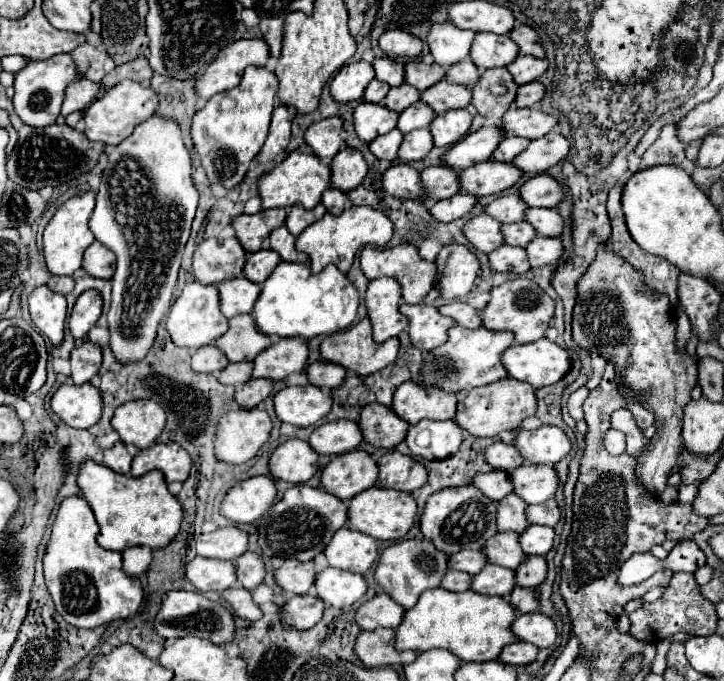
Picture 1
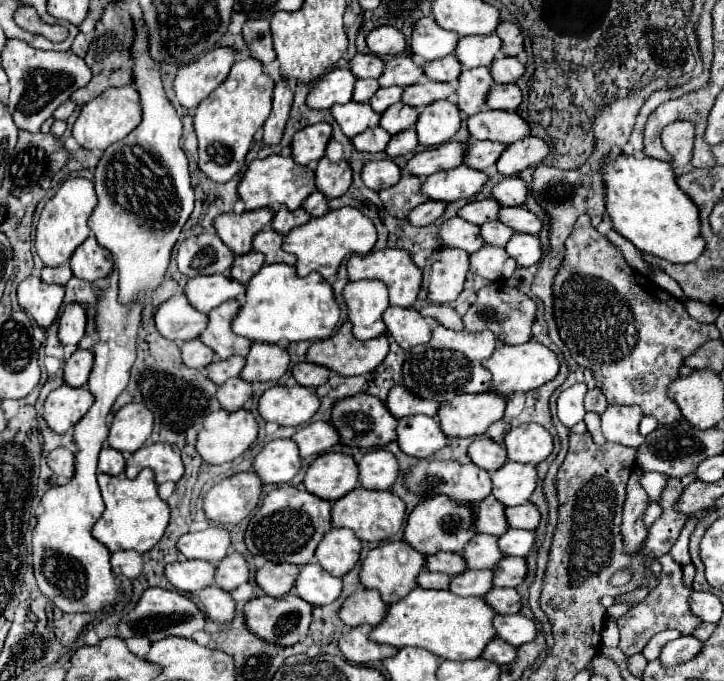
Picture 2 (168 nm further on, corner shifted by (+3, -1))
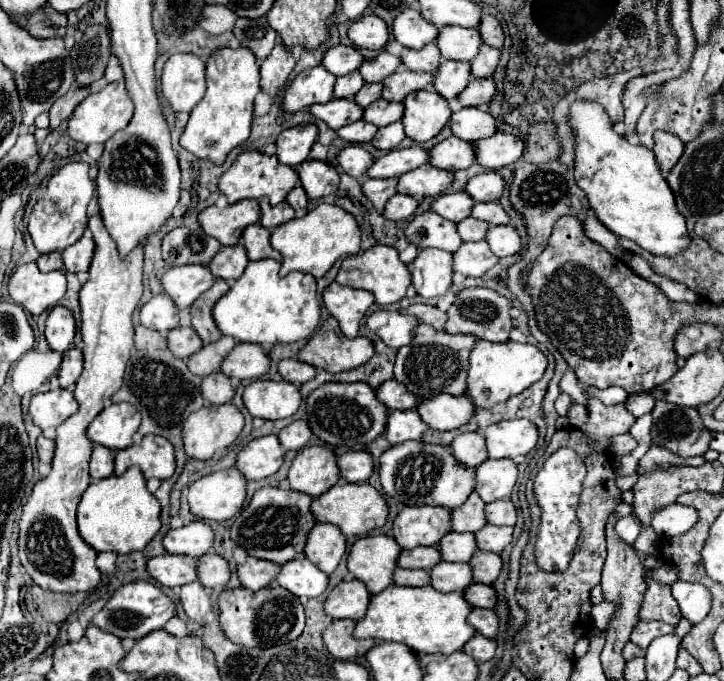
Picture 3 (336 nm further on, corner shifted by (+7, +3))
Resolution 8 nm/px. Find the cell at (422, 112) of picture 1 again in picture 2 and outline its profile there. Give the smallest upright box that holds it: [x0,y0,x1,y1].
[380,102,418,134]

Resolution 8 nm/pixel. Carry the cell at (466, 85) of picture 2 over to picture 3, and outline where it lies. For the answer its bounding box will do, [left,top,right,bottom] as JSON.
[434,60,470,100]

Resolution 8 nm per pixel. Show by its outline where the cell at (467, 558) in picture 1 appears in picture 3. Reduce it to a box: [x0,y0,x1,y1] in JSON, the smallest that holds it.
[398,546,440,570]

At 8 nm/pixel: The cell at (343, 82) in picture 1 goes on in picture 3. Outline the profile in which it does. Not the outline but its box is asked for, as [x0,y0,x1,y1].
[282,66,336,112]

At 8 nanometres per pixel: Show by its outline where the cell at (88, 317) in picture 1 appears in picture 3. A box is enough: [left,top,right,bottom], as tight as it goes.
[44,306,76,352]

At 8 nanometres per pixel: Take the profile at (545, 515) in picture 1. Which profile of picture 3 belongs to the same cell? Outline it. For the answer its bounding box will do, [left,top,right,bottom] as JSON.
[484,500,516,526]

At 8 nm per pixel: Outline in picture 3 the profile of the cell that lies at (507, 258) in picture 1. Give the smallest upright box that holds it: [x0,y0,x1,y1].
[454,242,498,276]

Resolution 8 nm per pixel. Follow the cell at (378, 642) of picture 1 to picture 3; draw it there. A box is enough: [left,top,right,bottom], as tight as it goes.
[322,620,374,660]

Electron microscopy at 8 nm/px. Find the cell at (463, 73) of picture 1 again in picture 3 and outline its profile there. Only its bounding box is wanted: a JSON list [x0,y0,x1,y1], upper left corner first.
[400,42,440,74]

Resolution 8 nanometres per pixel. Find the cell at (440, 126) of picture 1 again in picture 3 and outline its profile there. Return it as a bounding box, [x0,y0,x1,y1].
[404,88,450,142]

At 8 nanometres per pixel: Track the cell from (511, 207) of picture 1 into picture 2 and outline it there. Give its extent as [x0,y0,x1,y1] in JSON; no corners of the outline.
[458,198,500,224]

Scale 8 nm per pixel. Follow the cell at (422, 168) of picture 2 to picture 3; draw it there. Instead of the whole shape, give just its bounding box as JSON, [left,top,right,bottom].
[366,148,428,178]

